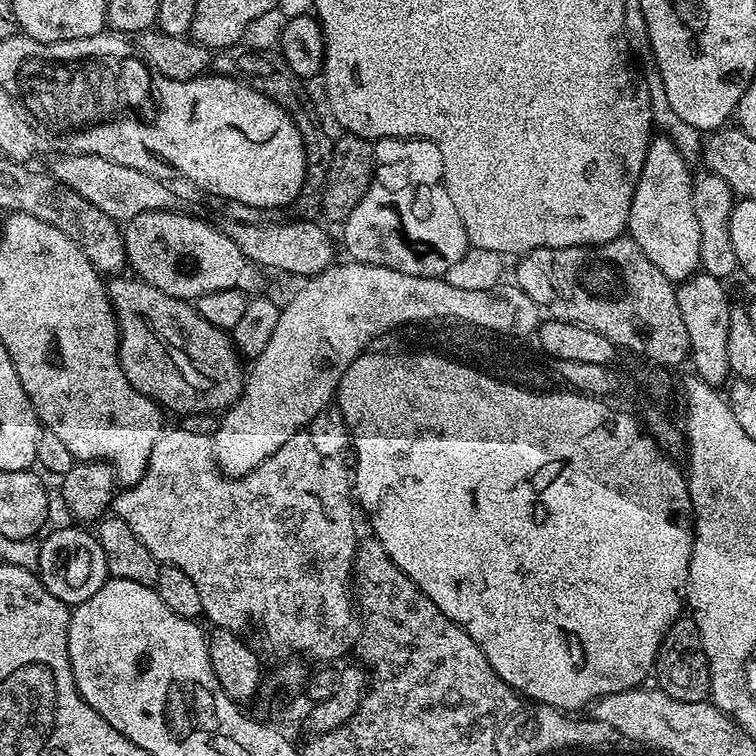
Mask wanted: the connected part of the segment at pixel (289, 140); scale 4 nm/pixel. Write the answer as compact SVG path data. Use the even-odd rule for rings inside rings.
M205 74L193 80L156 80L156 148L180 164L181 177L193 180L204 192L237 200L251 208L284 208L302 190L308 158L302 134L285 108L273 104L235 76Z

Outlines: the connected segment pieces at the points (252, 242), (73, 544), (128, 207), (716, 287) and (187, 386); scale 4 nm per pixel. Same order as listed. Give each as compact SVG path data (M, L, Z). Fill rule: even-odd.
M293 220L282 224L233 224L223 225L222 231L238 246L245 261L262 264L266 268L277 268L292 276L307 278L325 272L334 263L332 240L311 220Z
M80 526L49 531L40 543L39 566L36 569L43 585L59 601L75 606L93 597L108 579L105 551L99 539Z
M65 151L65 156L56 156L52 160L50 175L59 184L73 188L86 202L98 206L112 220L127 222L138 214L147 212L166 212L177 207L176 192L159 176L151 176L142 170L134 170L130 166L122 166L118 162L110 162L94 154Z
M701 270L688 280L679 281L676 288L678 310L682 314L682 323L686 326L690 338L688 354L690 365L692 364L691 371L714 389L719 389L720 384L727 385L732 376L726 341L730 334L730 310L733 305L728 301L724 284L725 281L721 277L711 276Z
M120 274L107 285L120 327L120 365L139 392L155 400L161 409L179 414L216 414L231 408L244 395L242 357L225 329L210 326L189 301L162 294L145 280Z

